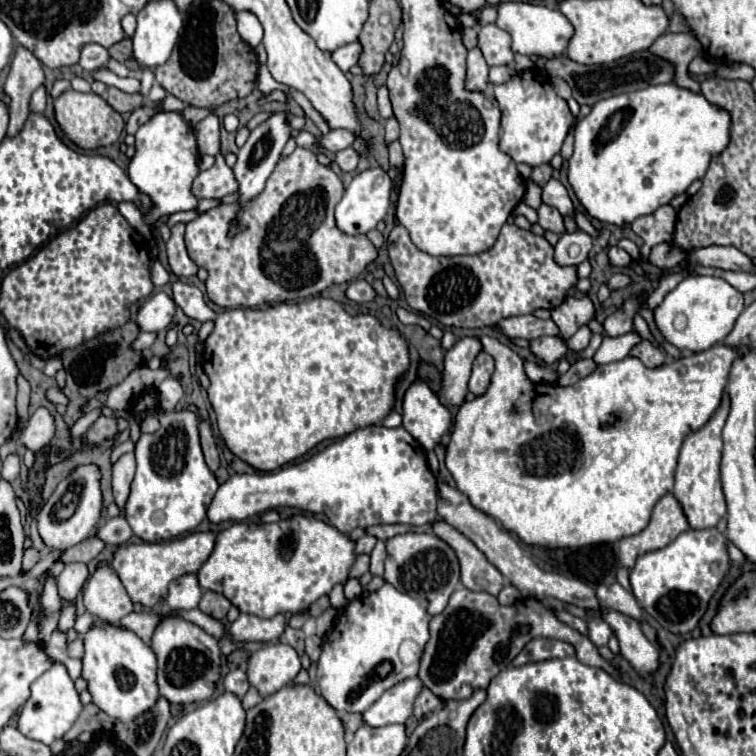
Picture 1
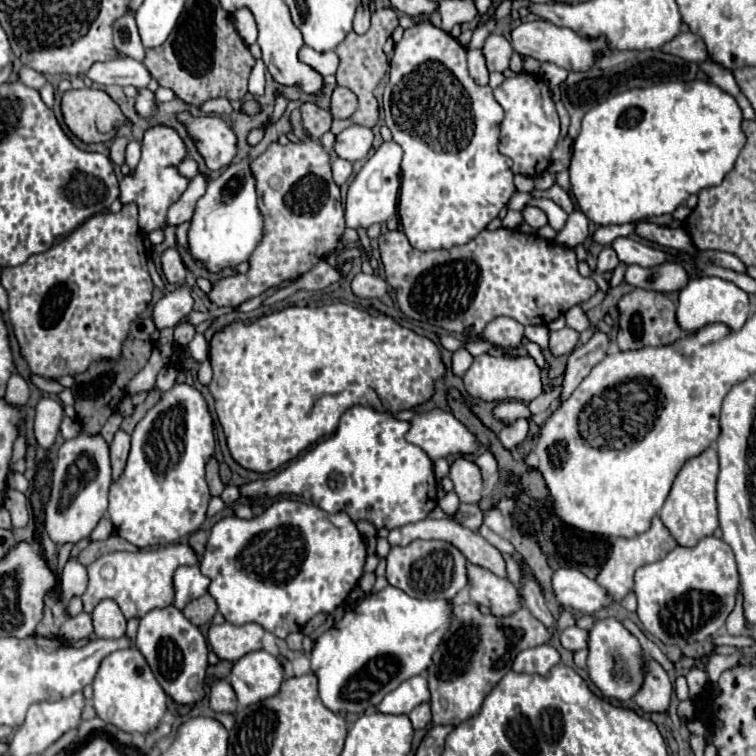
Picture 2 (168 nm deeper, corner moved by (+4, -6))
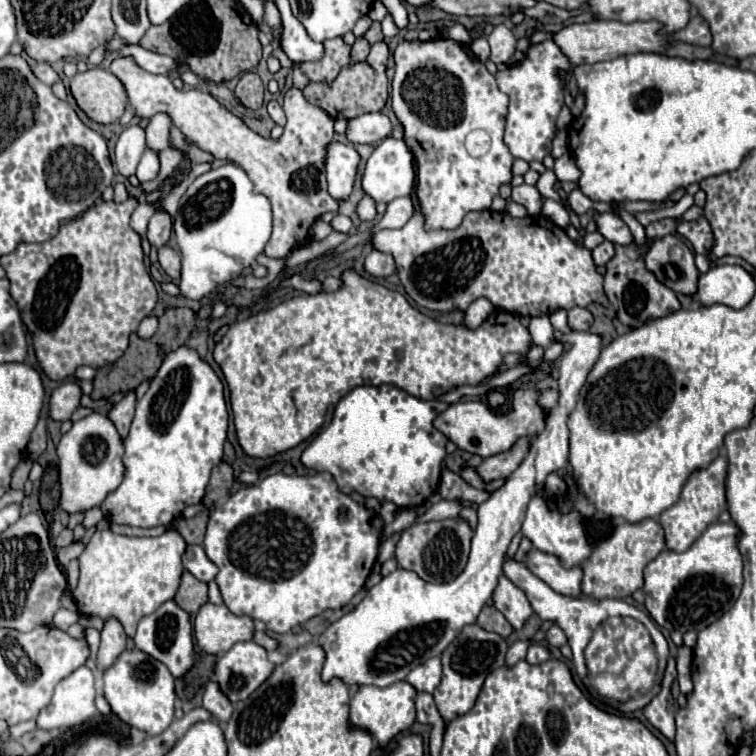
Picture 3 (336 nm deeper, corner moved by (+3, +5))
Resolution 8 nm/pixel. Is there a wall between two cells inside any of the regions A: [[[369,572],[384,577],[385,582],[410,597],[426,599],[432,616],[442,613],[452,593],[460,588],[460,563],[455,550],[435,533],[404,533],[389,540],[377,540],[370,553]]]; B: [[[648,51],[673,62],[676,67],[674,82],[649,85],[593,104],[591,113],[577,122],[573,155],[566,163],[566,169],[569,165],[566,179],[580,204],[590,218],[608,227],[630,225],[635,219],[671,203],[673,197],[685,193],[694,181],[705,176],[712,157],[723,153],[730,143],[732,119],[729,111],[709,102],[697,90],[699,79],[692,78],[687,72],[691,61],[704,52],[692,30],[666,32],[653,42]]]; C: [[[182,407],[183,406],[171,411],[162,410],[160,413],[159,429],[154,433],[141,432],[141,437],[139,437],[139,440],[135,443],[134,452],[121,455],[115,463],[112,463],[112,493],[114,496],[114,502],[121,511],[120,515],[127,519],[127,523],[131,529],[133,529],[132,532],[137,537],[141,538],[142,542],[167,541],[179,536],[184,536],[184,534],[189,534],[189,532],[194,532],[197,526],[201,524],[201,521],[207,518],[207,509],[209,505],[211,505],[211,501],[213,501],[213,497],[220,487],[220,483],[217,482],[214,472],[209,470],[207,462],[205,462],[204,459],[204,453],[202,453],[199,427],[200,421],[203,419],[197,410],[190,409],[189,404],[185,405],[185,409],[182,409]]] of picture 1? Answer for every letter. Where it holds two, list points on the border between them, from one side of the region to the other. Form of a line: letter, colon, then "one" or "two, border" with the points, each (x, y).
A: two, border (386, 540), (384, 558), (382, 576)
B: two, border (674, 81), (684, 88), (697, 90)
C: two, border (134, 452), (135, 469), (124, 502), (124, 515)

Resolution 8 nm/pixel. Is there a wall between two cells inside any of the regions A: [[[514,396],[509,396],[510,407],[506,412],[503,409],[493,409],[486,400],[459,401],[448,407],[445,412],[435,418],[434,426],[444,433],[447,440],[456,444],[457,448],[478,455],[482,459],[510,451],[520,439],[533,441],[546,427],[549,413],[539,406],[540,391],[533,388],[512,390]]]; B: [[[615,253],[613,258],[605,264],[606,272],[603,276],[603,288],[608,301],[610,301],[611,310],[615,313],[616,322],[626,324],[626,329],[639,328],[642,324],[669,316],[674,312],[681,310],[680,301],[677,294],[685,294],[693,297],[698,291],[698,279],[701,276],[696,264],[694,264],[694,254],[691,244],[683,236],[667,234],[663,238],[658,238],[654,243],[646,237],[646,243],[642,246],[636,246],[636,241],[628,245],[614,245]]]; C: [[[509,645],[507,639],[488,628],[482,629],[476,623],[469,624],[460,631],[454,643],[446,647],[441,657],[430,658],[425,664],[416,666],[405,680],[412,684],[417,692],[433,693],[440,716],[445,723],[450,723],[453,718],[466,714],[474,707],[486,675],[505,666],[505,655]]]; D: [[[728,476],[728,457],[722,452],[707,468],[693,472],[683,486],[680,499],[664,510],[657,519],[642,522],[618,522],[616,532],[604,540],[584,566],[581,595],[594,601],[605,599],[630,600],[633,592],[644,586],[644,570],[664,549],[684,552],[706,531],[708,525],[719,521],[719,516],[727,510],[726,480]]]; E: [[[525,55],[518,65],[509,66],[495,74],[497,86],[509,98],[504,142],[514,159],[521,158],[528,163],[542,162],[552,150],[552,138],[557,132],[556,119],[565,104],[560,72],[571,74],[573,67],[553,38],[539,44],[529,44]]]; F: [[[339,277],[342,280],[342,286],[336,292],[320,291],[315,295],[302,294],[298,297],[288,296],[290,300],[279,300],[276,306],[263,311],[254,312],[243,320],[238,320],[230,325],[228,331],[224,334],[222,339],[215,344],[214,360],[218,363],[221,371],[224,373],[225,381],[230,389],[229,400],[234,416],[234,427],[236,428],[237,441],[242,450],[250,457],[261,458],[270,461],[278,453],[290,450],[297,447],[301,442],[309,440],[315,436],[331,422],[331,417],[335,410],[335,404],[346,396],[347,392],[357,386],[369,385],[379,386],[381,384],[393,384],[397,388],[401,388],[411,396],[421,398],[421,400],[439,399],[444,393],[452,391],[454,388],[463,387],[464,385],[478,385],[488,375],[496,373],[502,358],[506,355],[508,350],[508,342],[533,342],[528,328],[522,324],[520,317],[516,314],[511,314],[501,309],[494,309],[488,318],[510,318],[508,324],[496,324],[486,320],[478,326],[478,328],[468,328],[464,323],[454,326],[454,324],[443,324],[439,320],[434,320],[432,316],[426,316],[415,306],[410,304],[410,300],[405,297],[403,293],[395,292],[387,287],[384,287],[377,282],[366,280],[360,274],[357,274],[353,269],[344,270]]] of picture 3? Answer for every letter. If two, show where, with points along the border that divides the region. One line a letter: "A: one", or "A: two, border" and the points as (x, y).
A: one
B: two, border (651, 243), (644, 256), (644, 263), (676, 294)
C: two, border (441, 657), (442, 671), (440, 681), (432, 692)
D: two, border (657, 519), (662, 529), (666, 548)
E: one
F: one

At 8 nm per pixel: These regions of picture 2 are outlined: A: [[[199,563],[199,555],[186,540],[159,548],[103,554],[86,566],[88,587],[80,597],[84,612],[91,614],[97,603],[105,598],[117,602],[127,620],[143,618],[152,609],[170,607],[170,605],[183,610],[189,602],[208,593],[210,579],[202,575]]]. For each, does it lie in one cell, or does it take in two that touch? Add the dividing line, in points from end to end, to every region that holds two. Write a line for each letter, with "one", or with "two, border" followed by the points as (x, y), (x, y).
A: two, border (197, 565), (181, 565), (173, 573), (171, 578), (173, 589), (172, 604)

